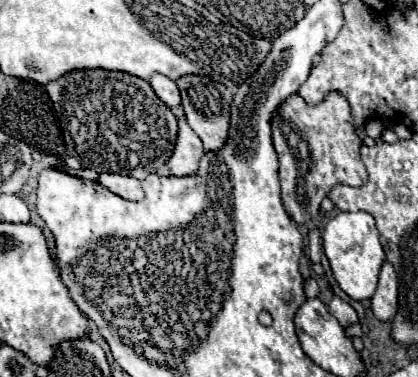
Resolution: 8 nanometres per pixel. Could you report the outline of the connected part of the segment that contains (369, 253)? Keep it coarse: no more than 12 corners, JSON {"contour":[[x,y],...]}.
{"contour":[[338,213],[322,233],[340,289],[374,295],[384,249],[374,217]]}

